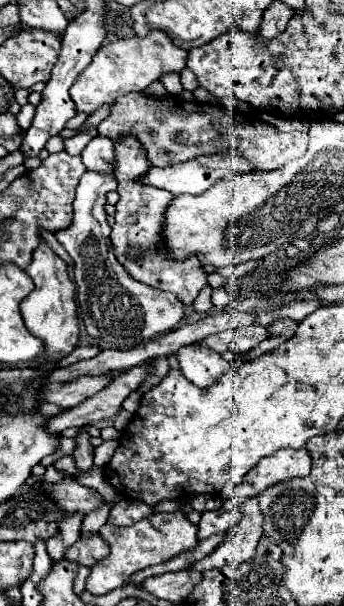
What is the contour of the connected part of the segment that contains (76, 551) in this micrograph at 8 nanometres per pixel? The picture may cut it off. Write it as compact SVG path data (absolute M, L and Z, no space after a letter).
M92 534L88 538L80 538L74 546L70 546L66 550L66 558L74 560L74 562L80 562L84 566L94 566L96 562L100 562L102 558L108 556L108 544L98 538L100 534Z

